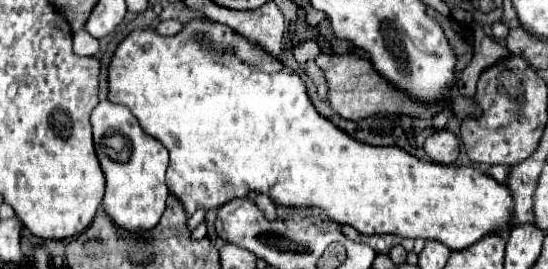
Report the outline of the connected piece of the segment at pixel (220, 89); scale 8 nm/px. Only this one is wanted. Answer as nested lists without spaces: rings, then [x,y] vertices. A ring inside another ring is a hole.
[[[194,19],[188,25],[184,25],[184,29],[178,35],[172,35],[172,37],[158,35],[154,29],[134,29],[124,41],[118,43],[118,47],[112,55],[112,61],[108,67],[108,101],[126,105],[134,113],[134,117],[138,119],[140,127],[148,135],[156,137],[168,149],[170,165],[166,171],[166,183],[168,183],[172,195],[176,195],[184,203],[188,217],[192,217],[192,213],[200,207],[214,209],[214,207],[220,207],[234,197],[246,197],[248,189],[250,189],[250,193],[270,195],[274,199],[274,203],[282,205],[282,207],[318,207],[318,209],[326,211],[330,219],[334,219],[342,225],[348,223],[364,235],[390,233],[390,235],[408,237],[408,239],[428,239],[428,241],[432,239],[432,241],[444,243],[452,251],[466,249],[466,247],[474,245],[480,237],[486,237],[492,233],[496,233],[496,235],[504,237],[504,241],[508,241],[508,235],[512,229],[512,193],[504,187],[504,183],[498,183],[496,179],[492,179],[486,171],[482,171],[478,167],[436,165],[436,163],[420,161],[420,159],[408,155],[400,147],[372,147],[372,145],[366,145],[366,143],[352,139],[344,131],[336,129],[332,121],[320,119],[318,111],[314,109],[312,101],[308,99],[306,85],[298,73],[294,73],[290,67],[282,65],[278,59],[272,59],[260,47],[248,43],[242,35],[234,33],[232,29],[228,29],[220,23],[214,23],[208,19]]]

